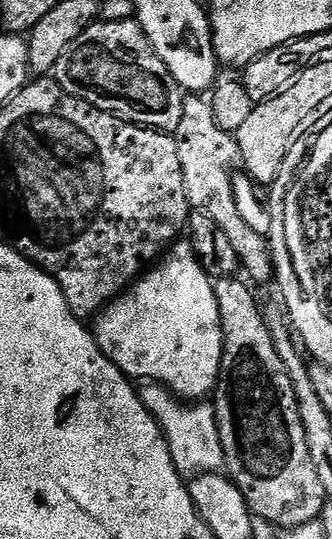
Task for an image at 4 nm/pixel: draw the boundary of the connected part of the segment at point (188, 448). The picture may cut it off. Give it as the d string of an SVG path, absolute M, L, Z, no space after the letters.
M143 382L137 388L141 402L159 423L167 439L169 454L177 470L187 478L204 473L218 473L224 467L221 434L217 430L217 414L211 402L188 402L175 395L164 384Z

